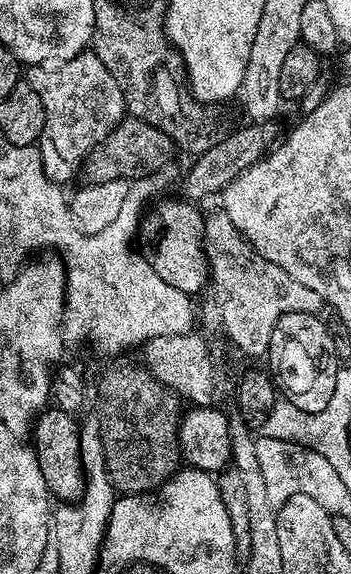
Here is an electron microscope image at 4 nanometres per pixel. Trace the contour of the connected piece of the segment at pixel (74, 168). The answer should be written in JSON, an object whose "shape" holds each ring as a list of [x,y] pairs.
{"shape":[[[92,50],[56,66],[32,65],[27,72],[27,83],[39,94],[45,111],[45,128],[39,147],[47,178],[54,184],[68,185],[68,180],[76,172],[78,175],[87,157],[126,119],[123,90],[113,83],[111,70],[99,62]]]}

